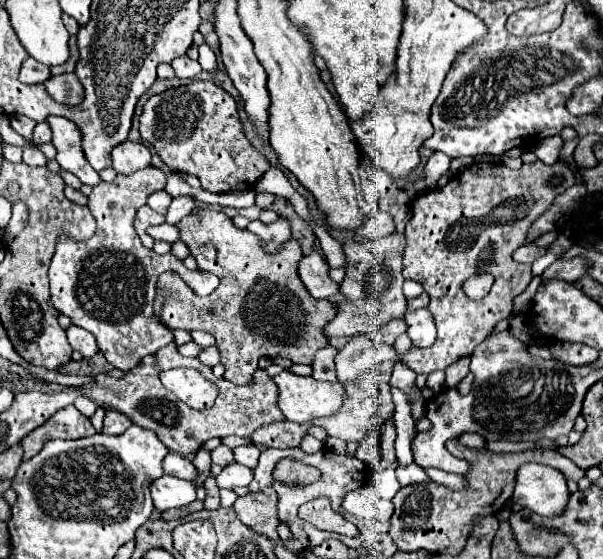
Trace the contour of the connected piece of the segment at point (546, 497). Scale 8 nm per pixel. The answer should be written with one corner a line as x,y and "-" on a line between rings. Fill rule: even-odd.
525,463
519,467
513,503
527,507
543,517
563,515
569,503
567,479
549,465

